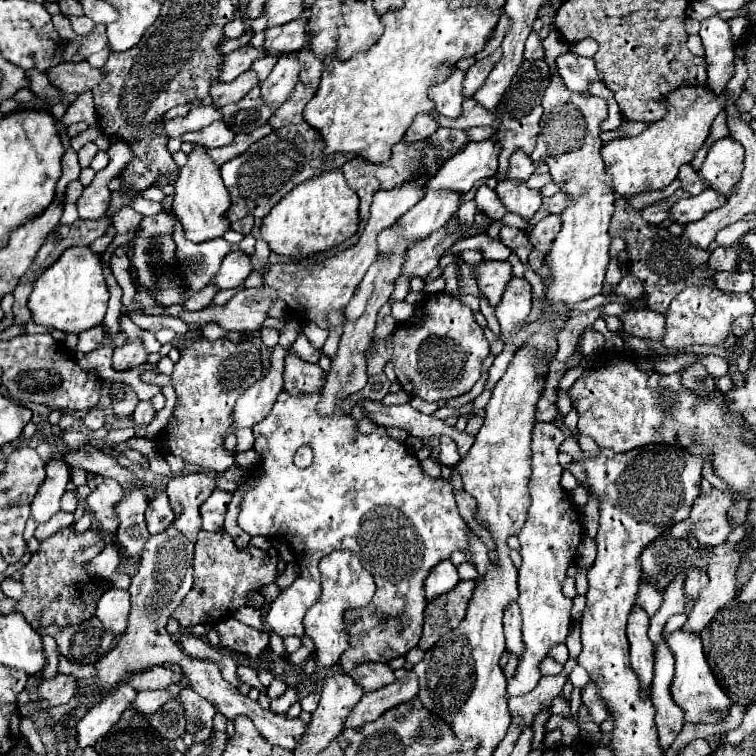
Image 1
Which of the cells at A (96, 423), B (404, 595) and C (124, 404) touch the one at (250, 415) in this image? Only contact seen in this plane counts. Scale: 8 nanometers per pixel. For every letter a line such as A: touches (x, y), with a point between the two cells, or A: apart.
A: apart
B: touches (269, 412)
C: apart

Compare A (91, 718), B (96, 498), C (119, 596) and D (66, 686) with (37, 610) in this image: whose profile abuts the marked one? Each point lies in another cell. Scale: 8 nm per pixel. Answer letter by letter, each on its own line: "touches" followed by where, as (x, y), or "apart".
A: apart
B: touches (98, 531)
C: touches (97, 602)
D: apart

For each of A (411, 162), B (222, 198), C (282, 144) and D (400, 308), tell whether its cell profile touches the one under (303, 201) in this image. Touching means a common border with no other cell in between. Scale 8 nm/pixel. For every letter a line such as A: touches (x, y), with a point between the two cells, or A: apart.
A: touches (353, 191)
B: apart
C: touches (296, 185)
D: apart

